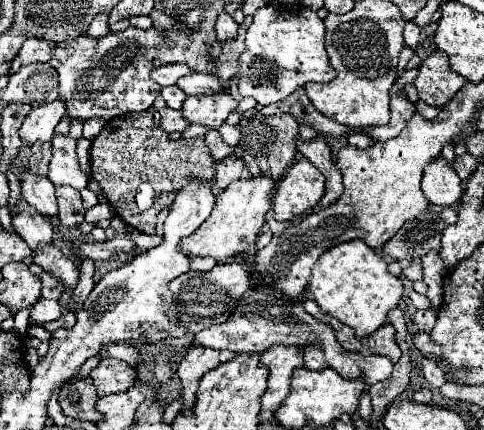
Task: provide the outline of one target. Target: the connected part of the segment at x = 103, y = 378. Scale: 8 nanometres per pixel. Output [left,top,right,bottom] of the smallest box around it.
[91,357,137,397]

